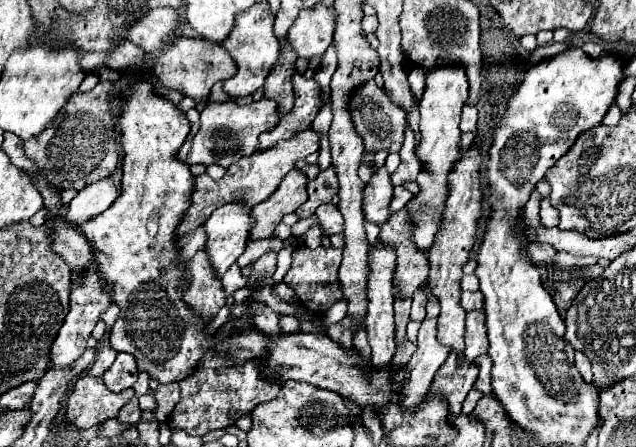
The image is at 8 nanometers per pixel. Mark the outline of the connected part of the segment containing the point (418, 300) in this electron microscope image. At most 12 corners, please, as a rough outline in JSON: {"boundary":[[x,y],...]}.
{"boundary":[[420,286],[412,296],[412,320],[424,320],[426,292]]}

